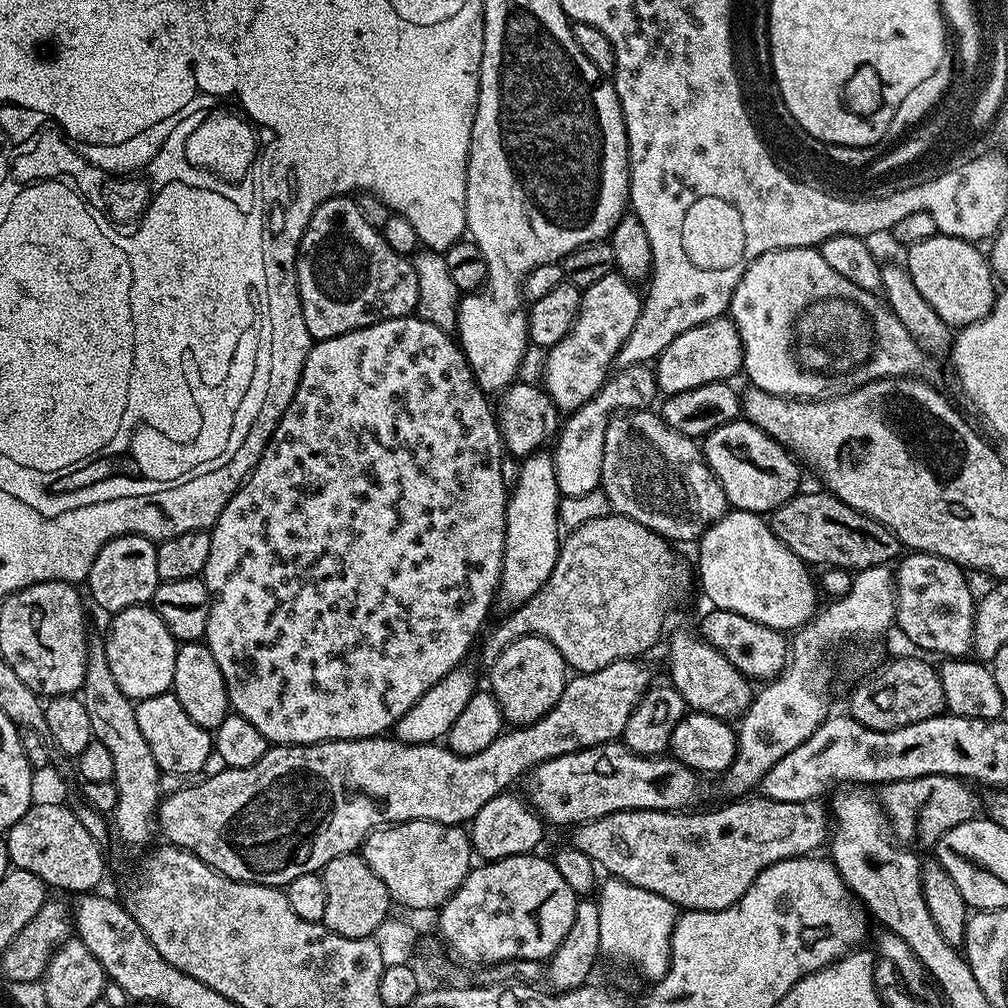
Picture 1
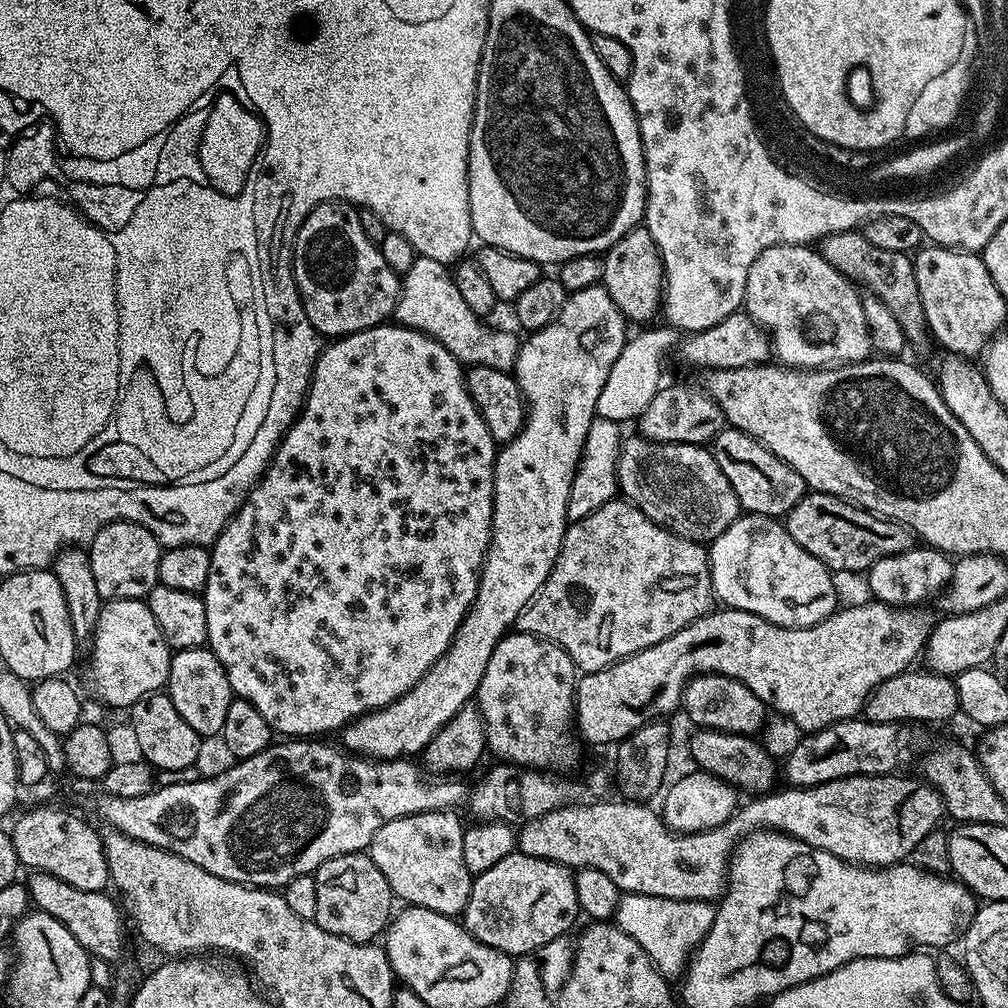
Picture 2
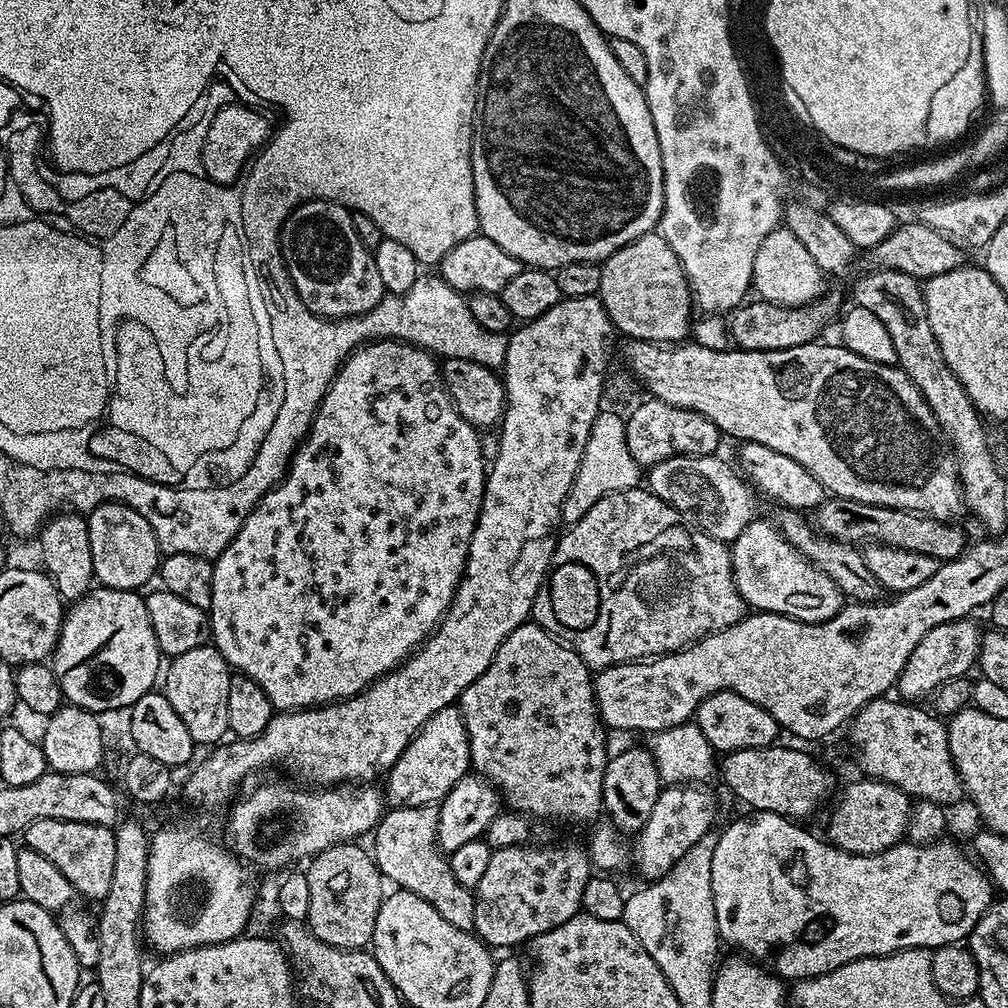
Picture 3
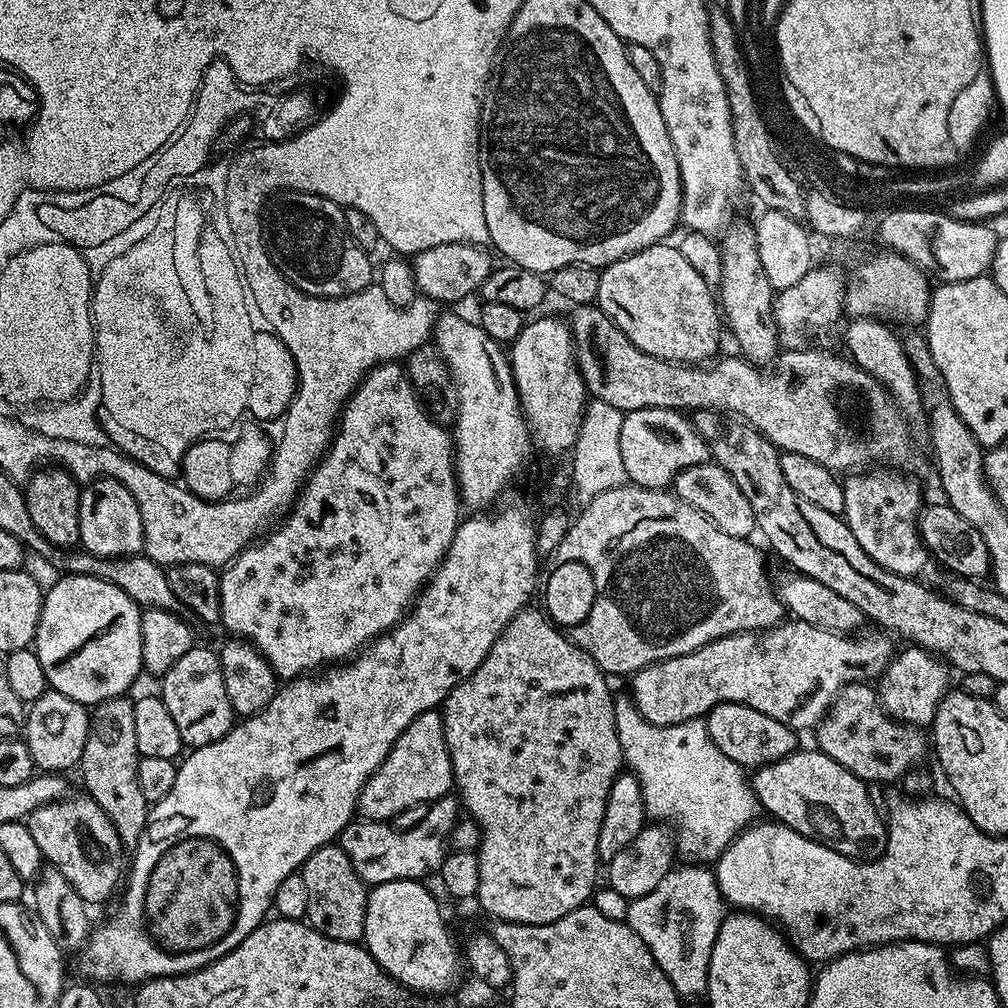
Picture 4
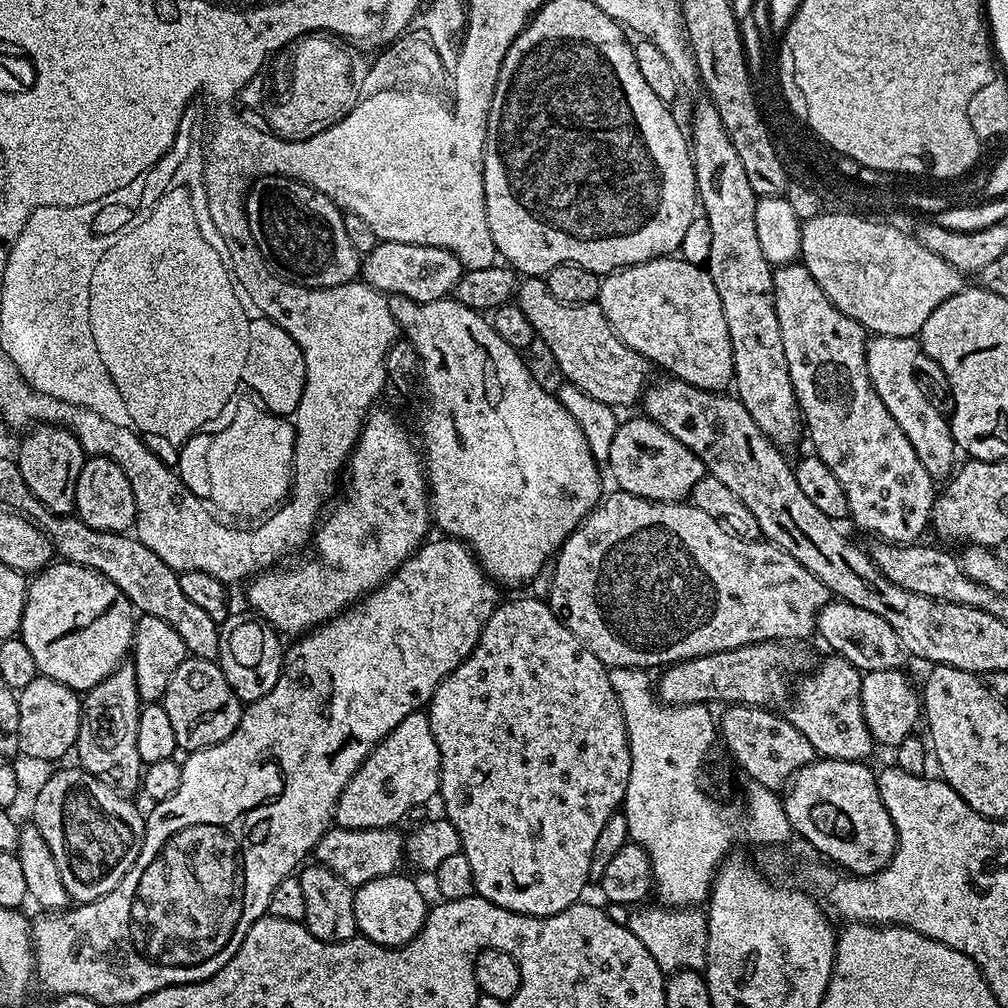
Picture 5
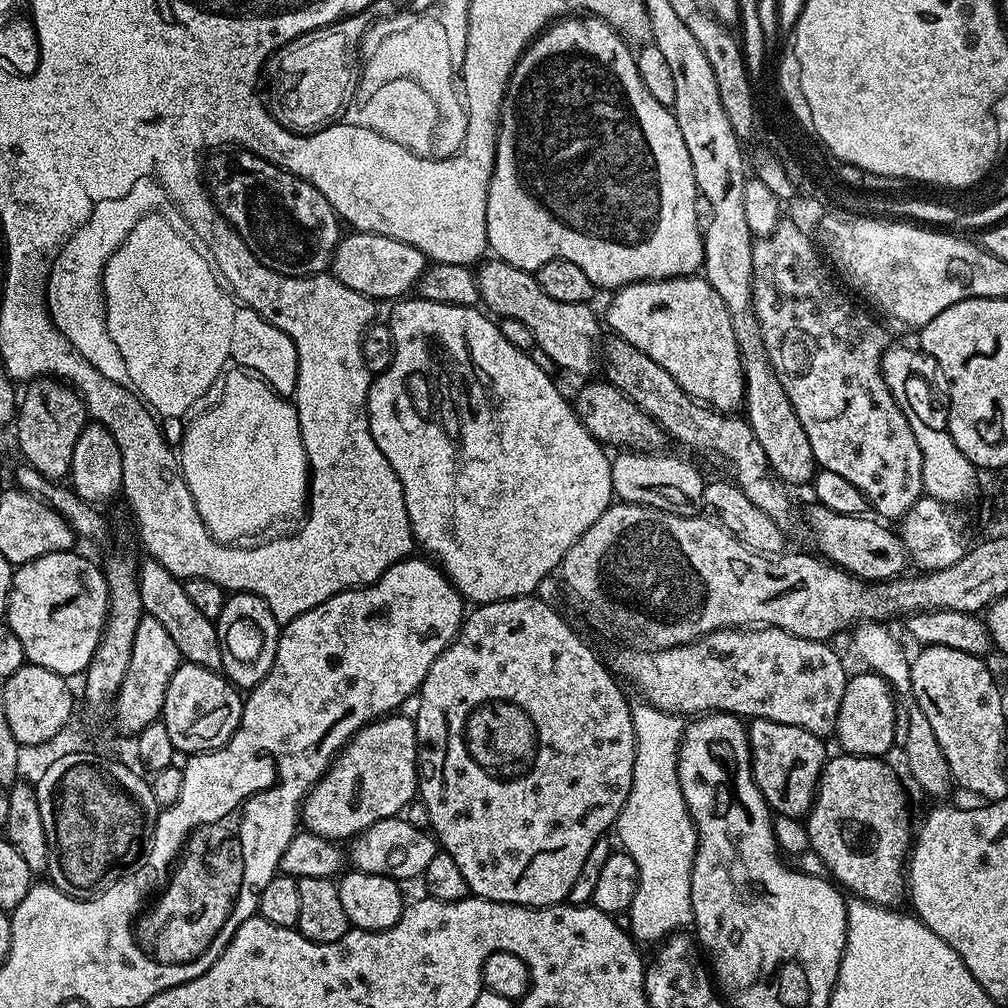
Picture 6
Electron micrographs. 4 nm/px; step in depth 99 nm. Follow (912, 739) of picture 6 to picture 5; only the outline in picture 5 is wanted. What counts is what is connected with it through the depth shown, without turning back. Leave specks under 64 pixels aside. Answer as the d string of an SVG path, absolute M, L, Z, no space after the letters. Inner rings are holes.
M839 598L833 599L820 611L816 619L816 632L835 655L846 658L861 673L874 670L894 670L905 667L906 653L898 634L886 622L886 618L878 618L878 614L870 614L870 610L862 610L862 606L848 604Z

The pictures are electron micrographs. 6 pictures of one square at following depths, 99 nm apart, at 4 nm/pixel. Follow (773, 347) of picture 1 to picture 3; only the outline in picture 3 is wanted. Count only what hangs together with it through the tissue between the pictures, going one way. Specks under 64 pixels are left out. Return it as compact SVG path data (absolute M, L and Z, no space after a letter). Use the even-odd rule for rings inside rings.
M781 226L766 238L762 238L762 246L758 246L758 254L754 258L752 271L752 288L755 295L770 304L785 306L803 306L812 303L821 295L820 279L822 273L819 266L810 258L810 253L802 247L802 242L794 238L794 234L786 226Z

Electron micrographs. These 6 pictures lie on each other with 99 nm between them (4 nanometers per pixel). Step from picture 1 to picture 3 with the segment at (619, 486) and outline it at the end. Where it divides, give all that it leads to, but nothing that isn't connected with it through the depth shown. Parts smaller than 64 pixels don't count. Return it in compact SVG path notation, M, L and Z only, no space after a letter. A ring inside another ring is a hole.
M720 454L671 456L647 469L646 487L649 492L653 492L655 496L662 498L662 502L666 502L686 518L691 518L696 527L701 528L706 534L710 534L716 540L731 542L738 538L738 534L742 534L742 530L746 530L746 526L750 526L752 520L757 519L758 512L756 512L756 500L752 497L754 492L748 481L740 475L731 463L728 465L722 457L723 455Z

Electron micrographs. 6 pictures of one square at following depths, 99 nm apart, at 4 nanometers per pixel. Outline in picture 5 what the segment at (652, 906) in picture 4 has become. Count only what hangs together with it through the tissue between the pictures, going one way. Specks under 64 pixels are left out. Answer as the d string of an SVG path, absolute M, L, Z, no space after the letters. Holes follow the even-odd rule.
M640 906L631 913L628 929L650 950L650 958L658 962L658 966L666 974L681 970L703 969L706 958L706 938L708 937L708 918L699 907L670 908Z

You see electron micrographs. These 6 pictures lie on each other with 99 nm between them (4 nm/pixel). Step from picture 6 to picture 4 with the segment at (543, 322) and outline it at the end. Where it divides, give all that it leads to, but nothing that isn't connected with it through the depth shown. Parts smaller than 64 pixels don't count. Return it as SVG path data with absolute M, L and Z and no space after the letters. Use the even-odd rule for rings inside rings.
M581 304L571 311L570 327L576 349L576 365L580 367L587 395L618 406L618 410L625 414L643 408L705 408L711 412L731 414L759 430L780 452L806 454L806 458L822 462L822 466L837 474L859 474L877 466L904 470L916 456L908 417L900 411L892 395L847 355L835 356L820 348L796 348L793 352L781 351L770 366L751 364L736 354L725 360L717 359L707 366L674 364L638 350L638 346L634 346L634 342L630 342L618 326L614 326L612 319L600 307Z

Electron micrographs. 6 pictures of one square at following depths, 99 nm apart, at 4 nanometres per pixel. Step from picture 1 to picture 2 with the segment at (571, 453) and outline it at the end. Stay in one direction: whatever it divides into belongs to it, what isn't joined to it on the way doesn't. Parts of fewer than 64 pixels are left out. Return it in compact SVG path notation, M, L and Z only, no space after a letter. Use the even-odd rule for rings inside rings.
M661 324L658 328L650 326L640 330L640 333L633 333L628 340L625 341L621 354L618 354L618 359L610 368L610 375L606 378L606 383L598 396L598 406L596 407L597 416L610 418L617 422L625 422L624 420L632 421L637 419L642 413L645 412L646 406L653 401L654 394L657 393L662 386L660 380L660 356L662 350L666 350L679 343L679 331L668 324Z

